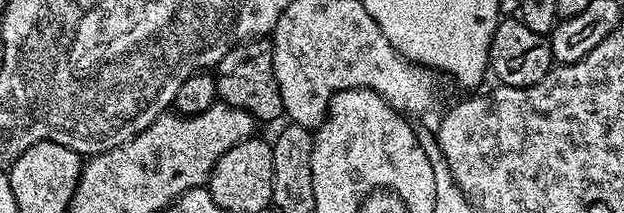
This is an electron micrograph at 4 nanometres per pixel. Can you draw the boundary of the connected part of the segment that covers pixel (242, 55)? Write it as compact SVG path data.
M267 39L245 41L224 55L219 64L214 66L215 91L222 104L247 111L258 122L273 121L282 118L283 104L280 89L273 75L273 51Z

